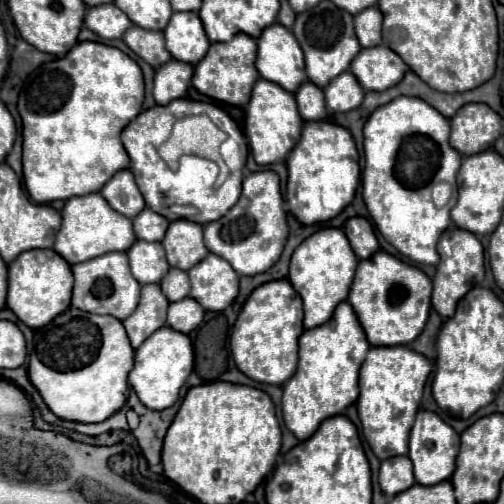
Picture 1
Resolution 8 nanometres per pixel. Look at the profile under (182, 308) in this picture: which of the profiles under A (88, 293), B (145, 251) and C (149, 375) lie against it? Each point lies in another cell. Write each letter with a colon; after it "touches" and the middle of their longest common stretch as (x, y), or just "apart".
A: apart
B: apart
C: touches (177, 330)

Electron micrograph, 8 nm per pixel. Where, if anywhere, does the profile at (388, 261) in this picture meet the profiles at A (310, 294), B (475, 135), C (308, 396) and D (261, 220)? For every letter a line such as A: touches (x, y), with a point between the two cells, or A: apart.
A: touches (352, 282)
B: apart
C: touches (359, 322)
D: apart

